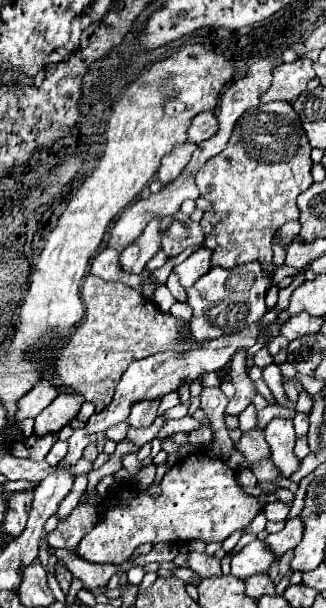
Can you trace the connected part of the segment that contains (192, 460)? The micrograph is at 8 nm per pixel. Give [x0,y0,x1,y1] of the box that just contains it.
[77,451,259,563]

